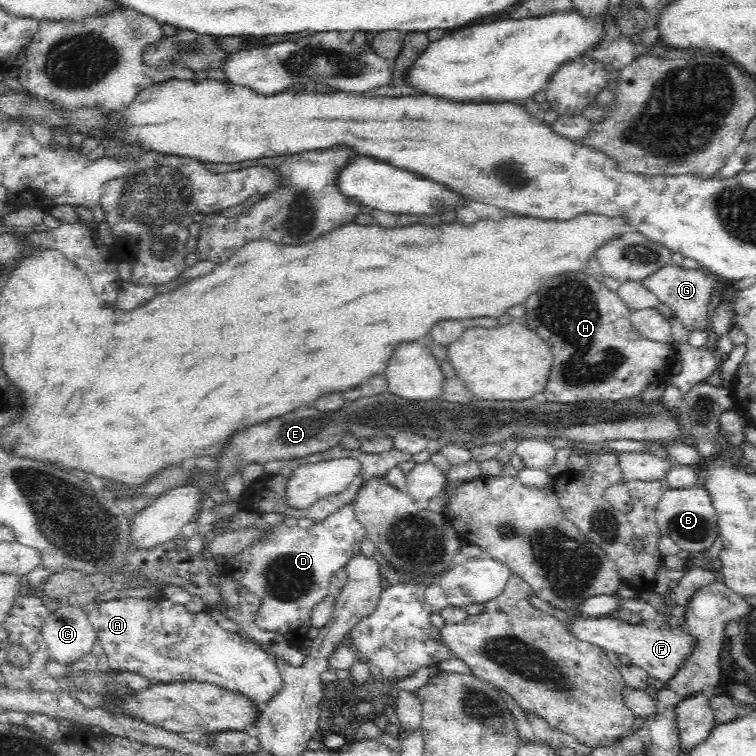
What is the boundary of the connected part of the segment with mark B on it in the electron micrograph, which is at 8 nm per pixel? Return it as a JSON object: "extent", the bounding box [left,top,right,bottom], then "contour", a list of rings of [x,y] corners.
{"extent":[654,486,718,553],"contour":[[[704,486],[669,489],[658,502],[654,518],[661,534],[669,536],[679,546],[679,550],[689,553],[706,551],[717,538],[718,515],[710,499],[710,493]]]}

